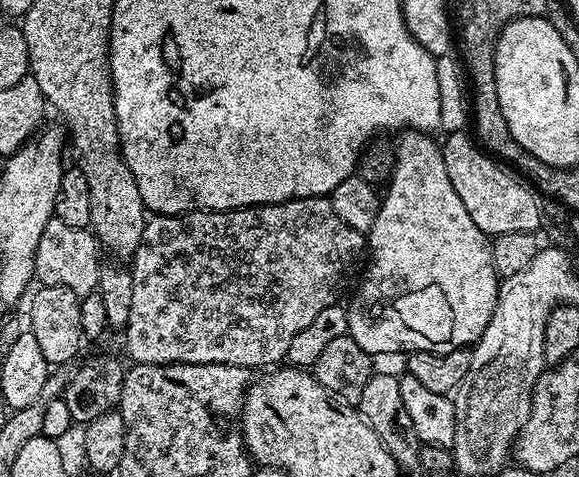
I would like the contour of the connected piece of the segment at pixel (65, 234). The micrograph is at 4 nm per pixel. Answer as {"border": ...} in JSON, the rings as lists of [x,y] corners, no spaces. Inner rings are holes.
{"border":[[[54,217],[43,229],[43,237],[39,237],[33,274],[42,287],[66,287],[71,289],[71,293],[84,297],[98,290],[103,268],[101,255],[103,256],[102,248],[92,230],[72,227]]]}

